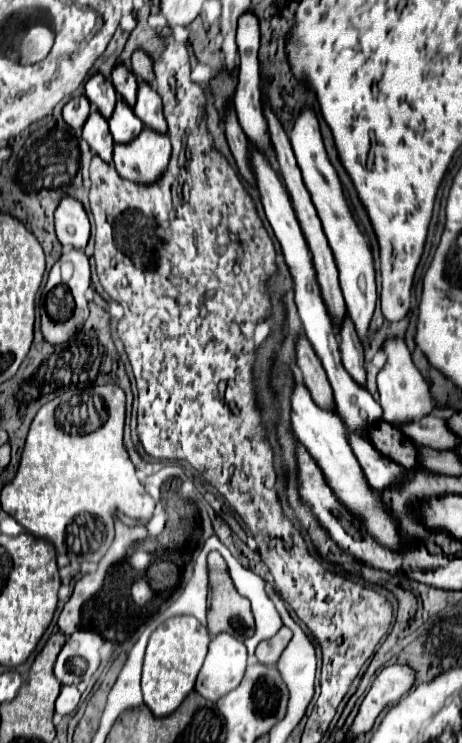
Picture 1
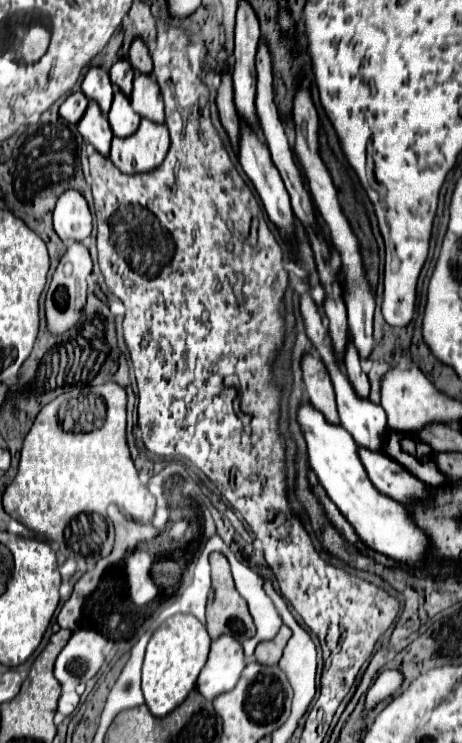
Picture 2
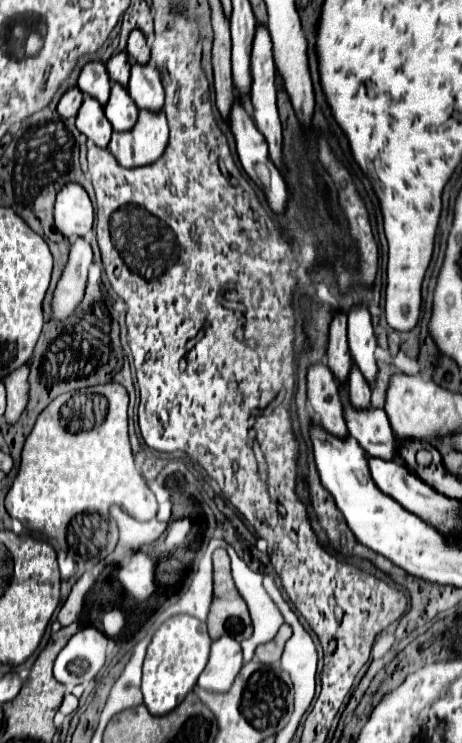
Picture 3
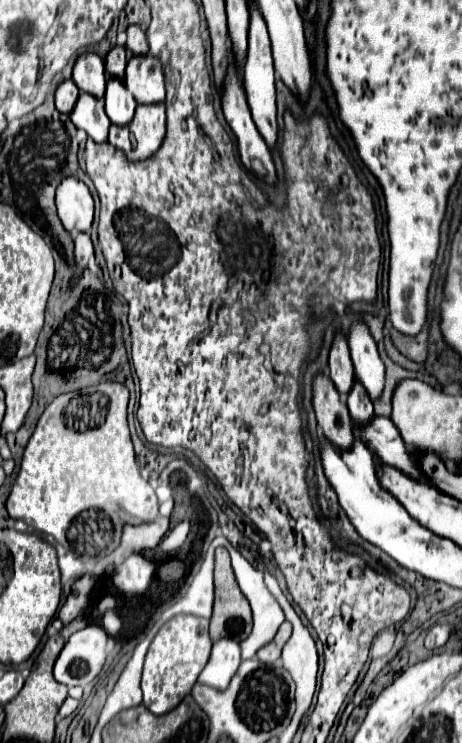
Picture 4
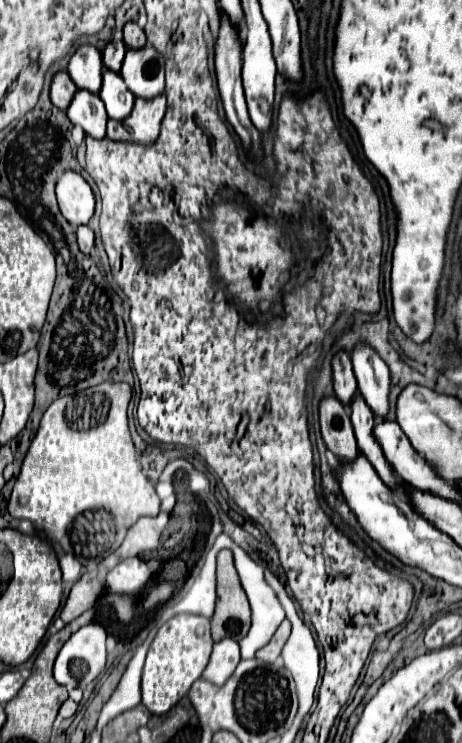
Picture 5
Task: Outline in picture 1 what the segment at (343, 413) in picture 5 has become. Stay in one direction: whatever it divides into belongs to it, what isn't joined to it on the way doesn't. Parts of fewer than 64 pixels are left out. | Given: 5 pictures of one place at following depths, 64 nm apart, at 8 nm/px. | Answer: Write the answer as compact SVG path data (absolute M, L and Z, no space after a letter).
M298 336L296 340L296 362L302 370L302 376L304 376L304 384L306 388L310 390L314 402L320 406L320 408L326 408L326 410L336 410L336 404L334 404L334 396L332 396L332 388L330 388L330 382L326 378L326 372L316 356L316 352L312 350L310 342L306 336Z

